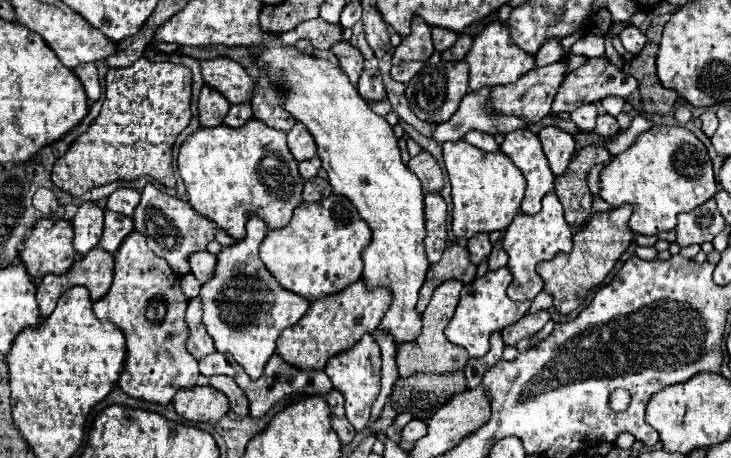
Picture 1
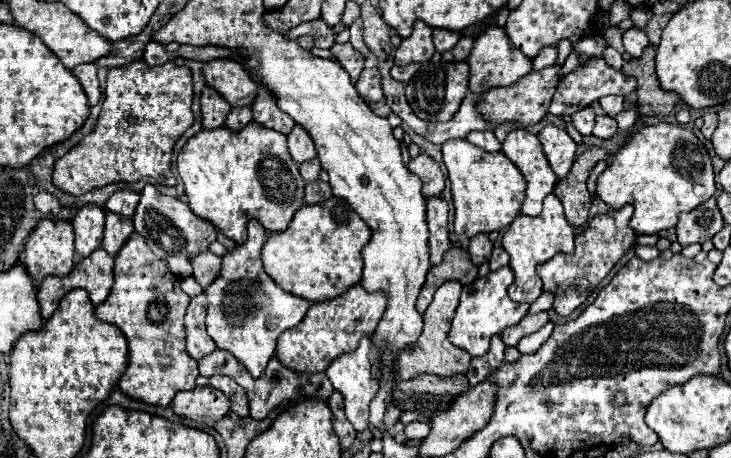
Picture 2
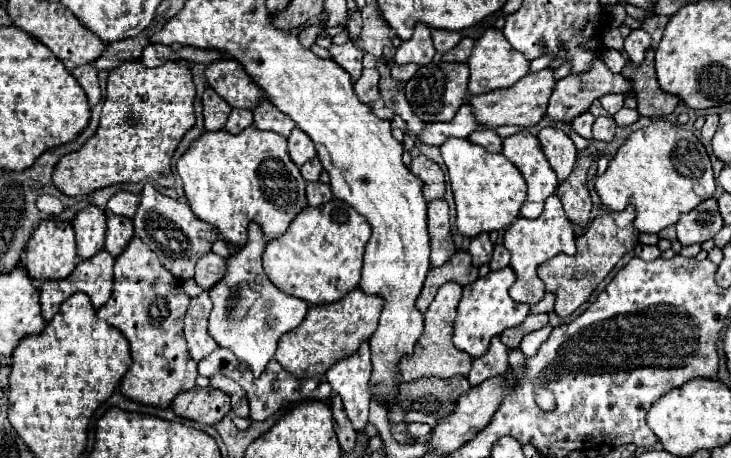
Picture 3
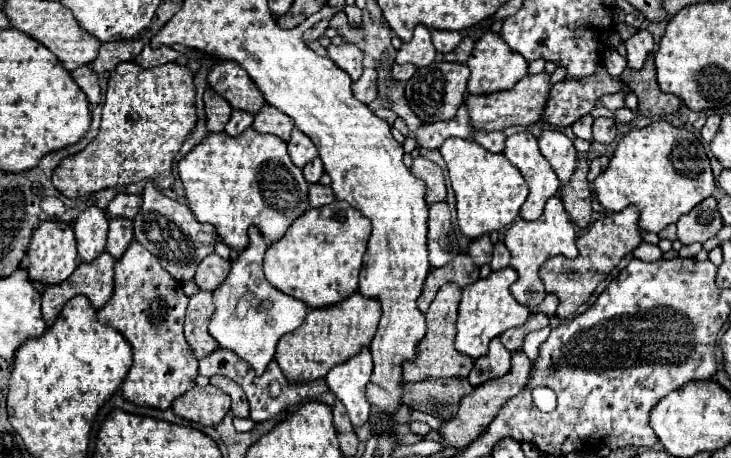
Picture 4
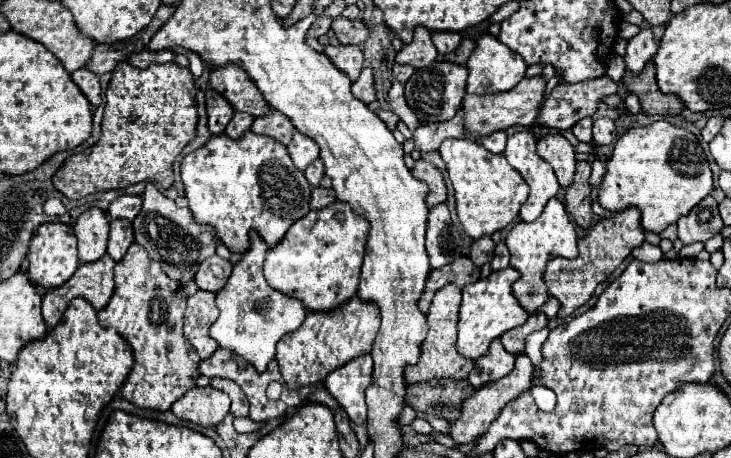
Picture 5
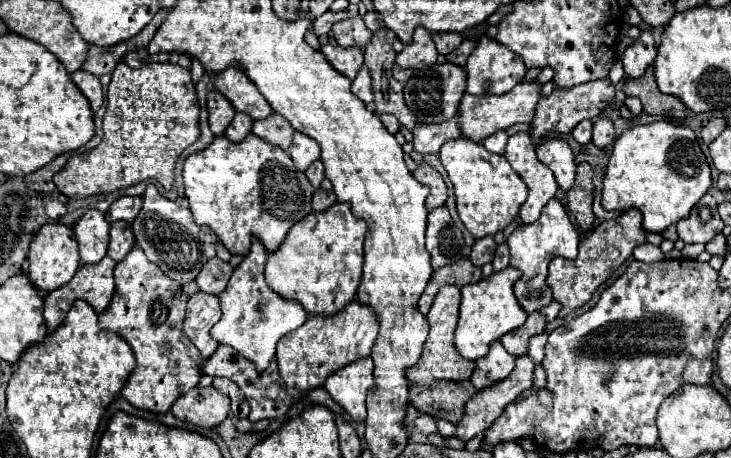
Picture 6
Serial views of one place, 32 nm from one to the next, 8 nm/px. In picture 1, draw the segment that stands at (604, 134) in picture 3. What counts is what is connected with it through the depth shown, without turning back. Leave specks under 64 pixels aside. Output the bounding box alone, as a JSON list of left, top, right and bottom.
[594,114,620,136]

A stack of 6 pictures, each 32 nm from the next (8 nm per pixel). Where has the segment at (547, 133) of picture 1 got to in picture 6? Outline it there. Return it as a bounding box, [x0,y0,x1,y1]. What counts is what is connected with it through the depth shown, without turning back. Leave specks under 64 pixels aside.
[536,136,576,190]

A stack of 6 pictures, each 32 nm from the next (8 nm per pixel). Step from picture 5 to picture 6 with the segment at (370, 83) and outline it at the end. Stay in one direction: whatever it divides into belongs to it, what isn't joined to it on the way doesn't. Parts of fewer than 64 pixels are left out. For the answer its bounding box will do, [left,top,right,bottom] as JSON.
[352,66,374,104]

